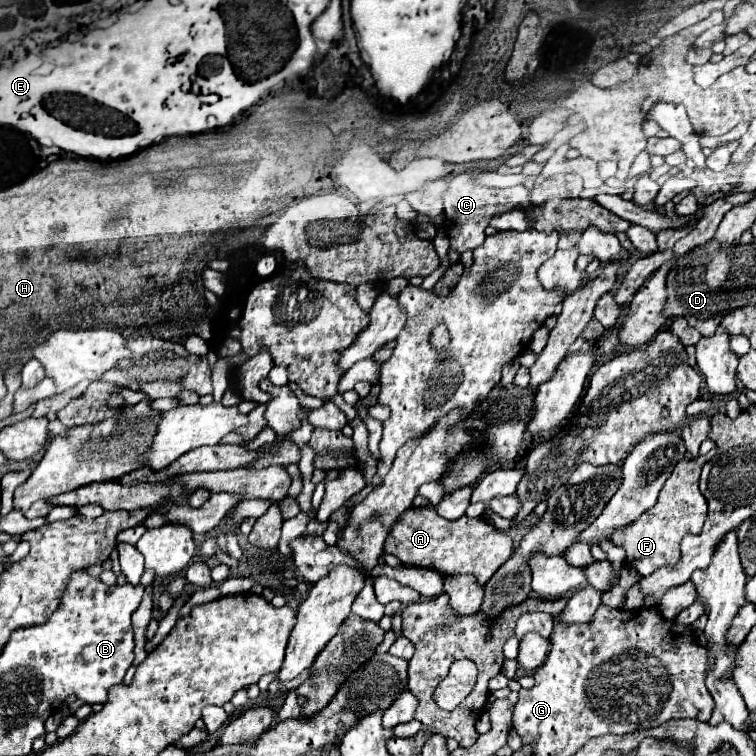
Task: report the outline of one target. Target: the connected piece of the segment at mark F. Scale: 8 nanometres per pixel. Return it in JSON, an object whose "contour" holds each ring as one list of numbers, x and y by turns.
{"contour":[[716,447,700,457,694,457,690,461,680,461,668,481,664,483,658,503,640,515,638,521,626,525,622,531,616,531,612,535,612,543,622,547,626,551,626,565,636,569,638,575,648,577,656,569,664,565,674,565,680,559,680,541,686,533,700,533,704,519,706,519,706,499,698,489,700,469,702,465,716,455]]}

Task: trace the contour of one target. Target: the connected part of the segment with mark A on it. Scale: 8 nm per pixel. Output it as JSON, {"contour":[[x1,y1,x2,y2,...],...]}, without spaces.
{"contour":[[430,507,406,509,402,513,402,519,396,519,394,527,390,527,384,549,386,553,396,555,402,565,426,569,432,567,442,575,474,573,480,585,484,585,514,551,512,539,506,533,490,527,484,519,462,517,458,521,448,521,438,517]]}

